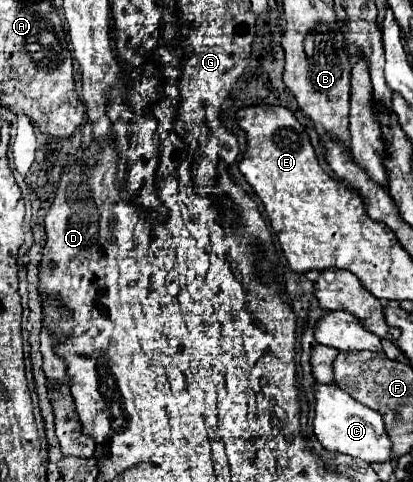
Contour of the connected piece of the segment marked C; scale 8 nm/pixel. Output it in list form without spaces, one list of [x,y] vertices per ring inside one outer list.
[[[314,385],[314,435],[322,443],[326,451],[344,453],[350,457],[358,457],[366,463],[372,461],[390,461],[392,457],[392,441],[384,429],[384,421],[380,413],[364,407],[354,401],[346,391],[338,385]]]

